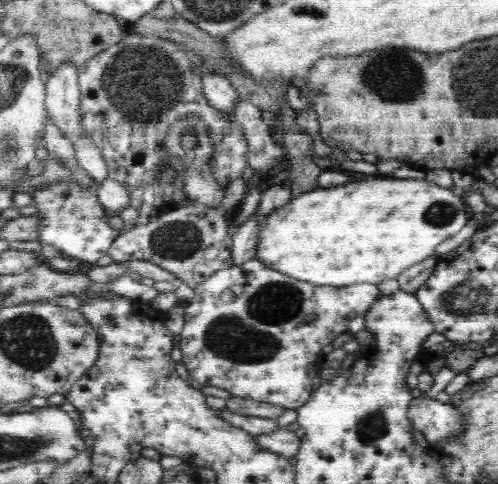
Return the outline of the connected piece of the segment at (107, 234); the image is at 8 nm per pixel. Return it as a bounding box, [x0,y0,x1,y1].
[34,180,114,262]

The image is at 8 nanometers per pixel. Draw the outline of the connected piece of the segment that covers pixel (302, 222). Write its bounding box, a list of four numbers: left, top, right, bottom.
[255,176,469,286]

